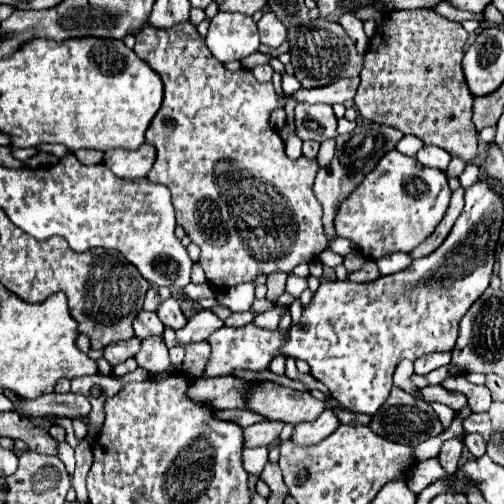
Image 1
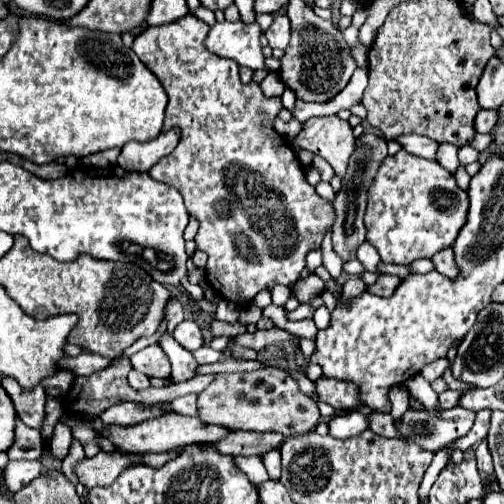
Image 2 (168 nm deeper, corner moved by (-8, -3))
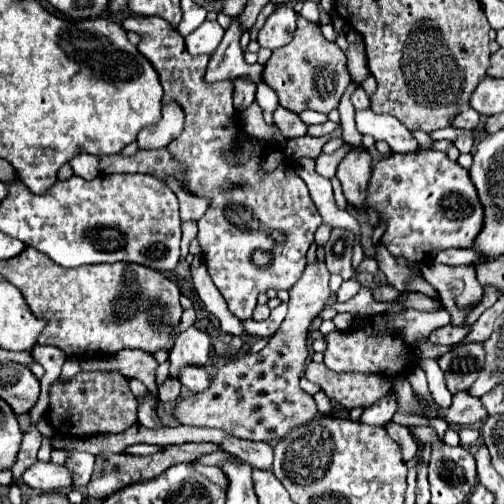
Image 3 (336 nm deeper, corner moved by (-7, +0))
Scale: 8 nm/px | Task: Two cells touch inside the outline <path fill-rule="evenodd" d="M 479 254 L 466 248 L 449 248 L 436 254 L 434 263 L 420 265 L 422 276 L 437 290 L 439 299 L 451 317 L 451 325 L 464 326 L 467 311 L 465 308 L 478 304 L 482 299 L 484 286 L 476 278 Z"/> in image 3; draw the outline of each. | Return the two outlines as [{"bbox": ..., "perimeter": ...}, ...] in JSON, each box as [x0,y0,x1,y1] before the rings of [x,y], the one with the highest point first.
[{"bbox":[434,248,480,265],"perimeter":[[[449,248],[436,254],[434,263],[444,265],[477,265],[480,261],[479,254],[466,248]]]},{"bbox":[420,263,484,326],"perimeter":[[[428,263],[420,267],[422,276],[437,290],[442,305],[451,314],[451,325],[464,326],[465,308],[478,304],[484,292],[476,278],[477,265]]]}]

